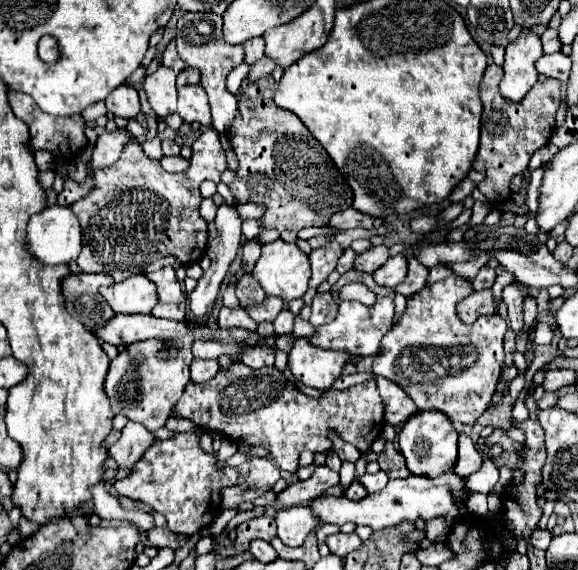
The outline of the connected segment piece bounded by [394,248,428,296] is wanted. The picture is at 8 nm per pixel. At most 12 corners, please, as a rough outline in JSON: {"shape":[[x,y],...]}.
{"shape":[[406,248],[408,276],[394,290],[404,296],[426,286],[428,268]]}

